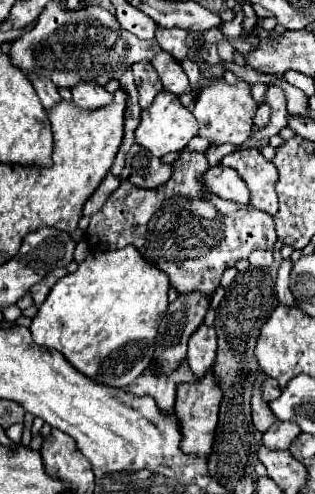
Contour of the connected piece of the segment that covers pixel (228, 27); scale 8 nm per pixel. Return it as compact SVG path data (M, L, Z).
M235 17L235 19L229 21L229 23L223 23L219 29L221 29L223 35L229 37L229 39L237 39L237 37L243 35L243 27L241 27L241 23L239 23L239 17Z

